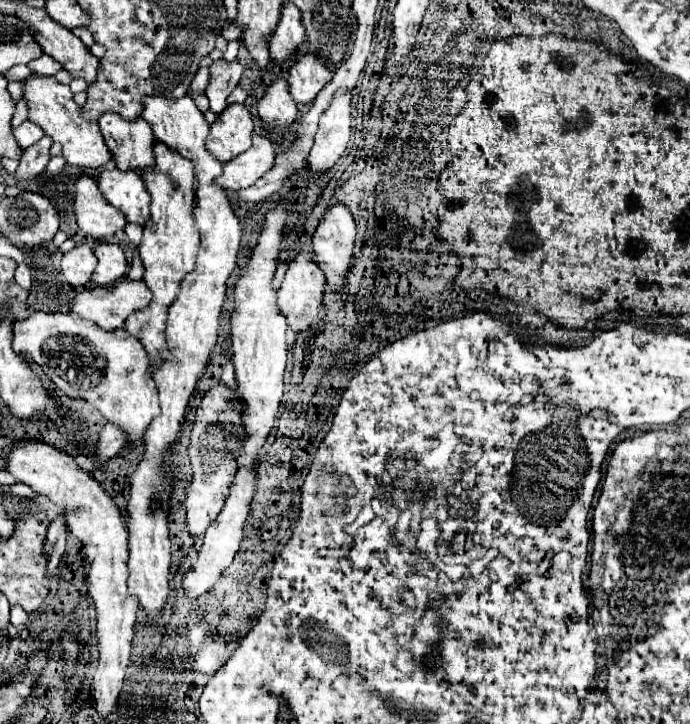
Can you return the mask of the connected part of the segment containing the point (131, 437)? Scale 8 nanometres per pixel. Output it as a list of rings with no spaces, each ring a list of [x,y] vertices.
[[[35,312],[13,324],[13,350],[21,356],[31,358],[35,364],[39,364],[45,370],[49,368],[51,380],[59,386],[59,390],[67,390],[67,396],[81,398],[93,404],[103,414],[105,420],[109,420],[111,424],[119,426],[125,432],[129,446],[143,440],[143,434],[149,422],[159,412],[157,388],[149,374],[149,362],[147,362],[145,350],[137,338],[131,338],[121,328],[115,332],[105,332],[105,330],[99,330],[99,326],[95,326],[93,322],[79,318],[77,314]]]

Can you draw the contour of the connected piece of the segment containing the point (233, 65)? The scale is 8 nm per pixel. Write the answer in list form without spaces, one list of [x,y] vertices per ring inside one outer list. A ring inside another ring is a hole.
[[[217,60],[209,68],[211,68],[211,84],[207,86],[205,92],[209,98],[209,110],[213,114],[221,114],[227,108],[227,96],[239,84],[243,68],[237,60],[233,62]]]

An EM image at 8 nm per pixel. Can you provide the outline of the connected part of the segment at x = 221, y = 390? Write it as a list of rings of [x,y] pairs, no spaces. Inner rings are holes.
[[[219,382],[203,396],[195,412],[191,444],[189,444],[193,480],[187,488],[187,498],[185,498],[187,528],[195,542],[203,538],[203,532],[207,530],[209,522],[213,522],[213,518],[223,508],[225,498],[229,494],[229,486],[237,472],[235,458],[239,456],[239,430],[243,430],[243,426],[239,422],[239,410],[233,404],[239,404],[239,400],[235,400],[233,392],[227,390],[223,382]]]

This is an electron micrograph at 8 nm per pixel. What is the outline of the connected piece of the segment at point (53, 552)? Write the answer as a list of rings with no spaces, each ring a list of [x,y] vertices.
[[[65,512],[59,514],[51,526],[49,526],[49,534],[47,534],[47,556],[49,556],[49,562],[47,562],[47,568],[49,568],[49,574],[57,572],[57,566],[65,554],[65,538],[67,538],[67,532],[69,532],[69,526],[67,526],[67,520],[65,520]]]

